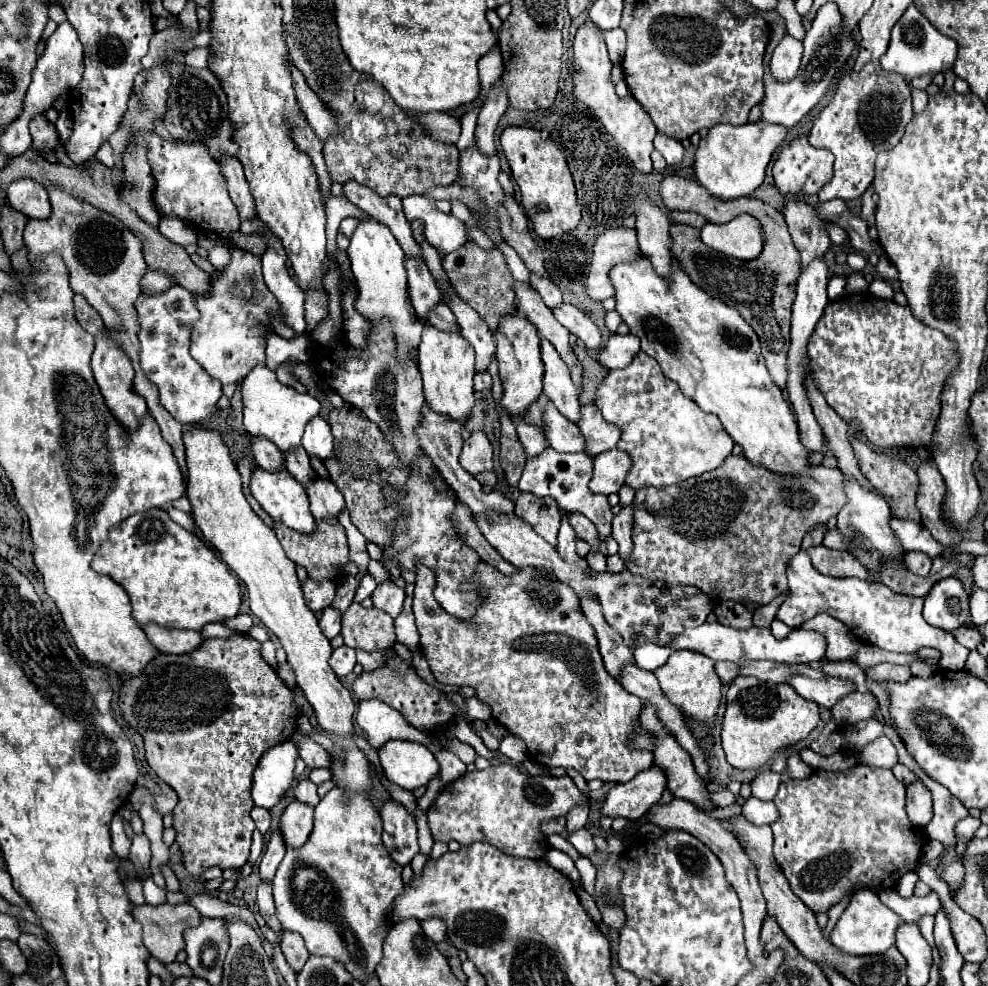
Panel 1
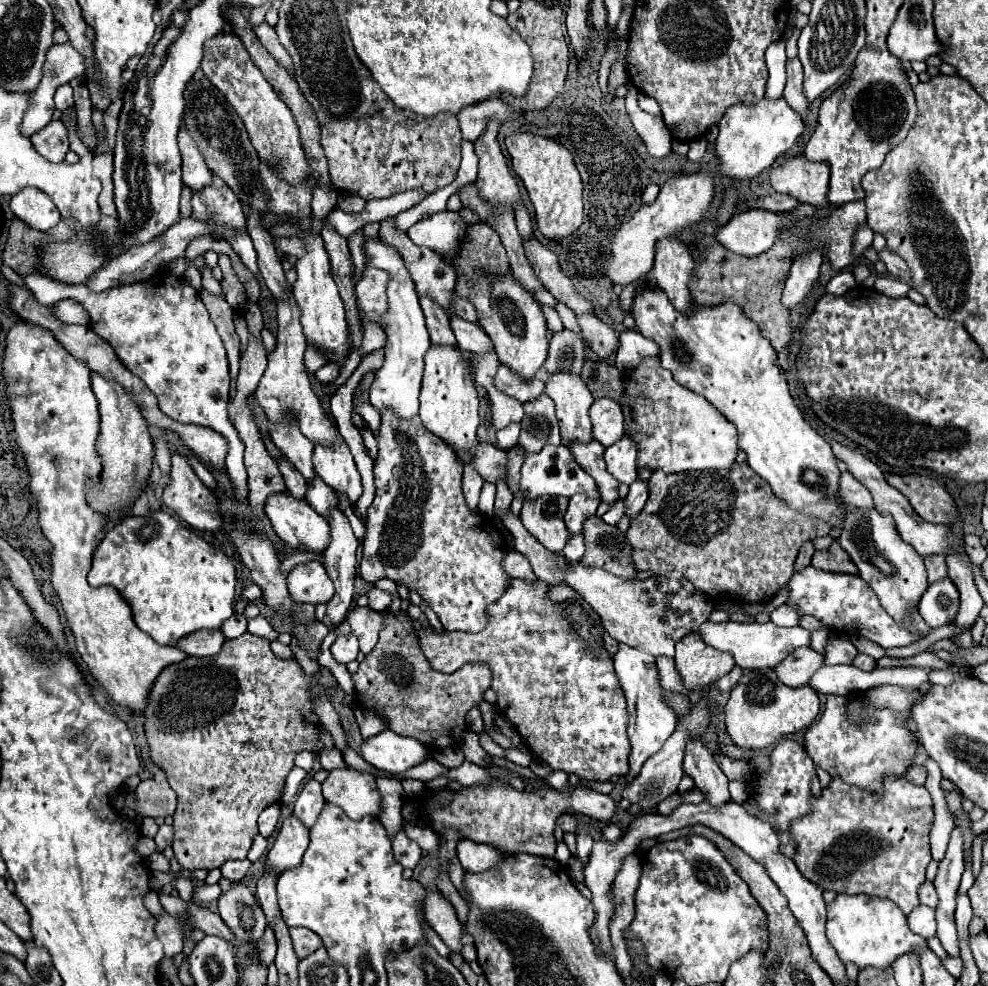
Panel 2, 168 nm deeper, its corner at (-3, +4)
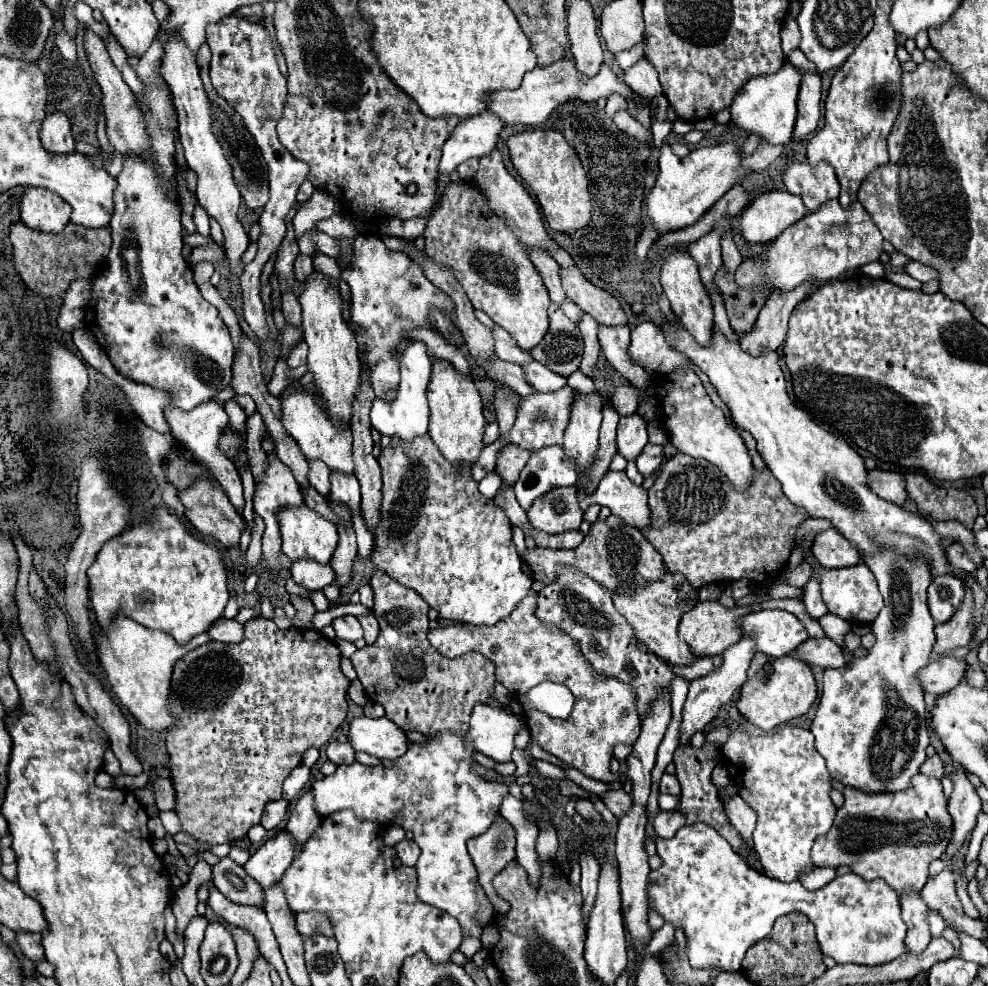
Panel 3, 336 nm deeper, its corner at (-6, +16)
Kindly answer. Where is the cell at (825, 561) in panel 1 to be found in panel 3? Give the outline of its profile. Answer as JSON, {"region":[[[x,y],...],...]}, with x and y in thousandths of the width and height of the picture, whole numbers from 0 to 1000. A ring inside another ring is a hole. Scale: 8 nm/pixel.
{"region":[[[840,535],[830,540],[824,546],[822,562],[834,576],[852,576],[852,574],[866,574],[870,570],[868,558],[852,544],[848,538]]]}

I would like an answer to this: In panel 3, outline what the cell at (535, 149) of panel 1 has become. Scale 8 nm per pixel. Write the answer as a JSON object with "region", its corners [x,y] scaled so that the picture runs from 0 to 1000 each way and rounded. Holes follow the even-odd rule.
{"region":[[[538,132],[514,140],[516,162],[526,181],[538,191],[551,221],[561,235],[581,235],[591,231],[599,221],[599,207],[595,197],[595,181],[587,166],[583,152],[561,132]]]}

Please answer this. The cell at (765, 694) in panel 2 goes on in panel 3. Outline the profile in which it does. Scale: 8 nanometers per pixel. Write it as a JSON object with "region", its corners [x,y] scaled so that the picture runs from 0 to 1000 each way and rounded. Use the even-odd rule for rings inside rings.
{"region":[[[765,661],[757,677],[757,690],[749,700],[747,720],[753,728],[757,728],[767,738],[781,740],[787,734],[794,734],[802,728],[816,724],[818,718],[824,714],[826,706],[828,706],[826,690],[816,671],[804,665],[791,665],[783,669],[779,665],[771,665],[771,661]]]}

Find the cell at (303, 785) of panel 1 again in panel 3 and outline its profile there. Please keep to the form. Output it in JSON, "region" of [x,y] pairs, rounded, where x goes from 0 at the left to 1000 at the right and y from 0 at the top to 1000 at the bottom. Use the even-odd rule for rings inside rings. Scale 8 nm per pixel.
{"region":[[[310,803],[308,807],[302,809],[291,830],[291,836],[289,836],[289,844],[294,844],[294,848],[298,850],[300,866],[304,866],[306,858],[316,848],[316,844],[322,840],[322,836],[324,836],[324,830],[316,817],[316,803]]]}

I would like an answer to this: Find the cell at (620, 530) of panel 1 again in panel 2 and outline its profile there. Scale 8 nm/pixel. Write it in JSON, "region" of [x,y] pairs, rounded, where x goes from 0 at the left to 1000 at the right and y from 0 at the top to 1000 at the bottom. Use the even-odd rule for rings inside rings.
{"region":[[[643,487],[643,489],[637,493],[637,501],[635,501],[635,505],[633,505],[633,523],[635,523],[635,525],[641,527],[641,525],[651,517],[651,513],[653,513],[653,509],[655,509],[655,501],[657,501],[655,489]]]}

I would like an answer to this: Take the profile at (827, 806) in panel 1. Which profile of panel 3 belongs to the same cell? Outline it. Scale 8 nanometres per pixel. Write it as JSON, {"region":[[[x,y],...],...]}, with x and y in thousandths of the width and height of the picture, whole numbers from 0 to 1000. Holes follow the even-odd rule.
{"region":[[[927,785],[923,789],[923,799],[917,803],[905,805],[879,805],[864,799],[854,801],[854,817],[848,822],[844,838],[836,848],[830,848],[822,860],[822,872],[826,878],[860,878],[862,884],[870,886],[874,892],[893,890],[907,905],[931,905],[939,892],[939,878],[943,872],[951,870],[962,856],[962,840],[964,832],[960,826],[957,807],[953,803],[953,795],[947,789],[939,789],[935,785]]]}

